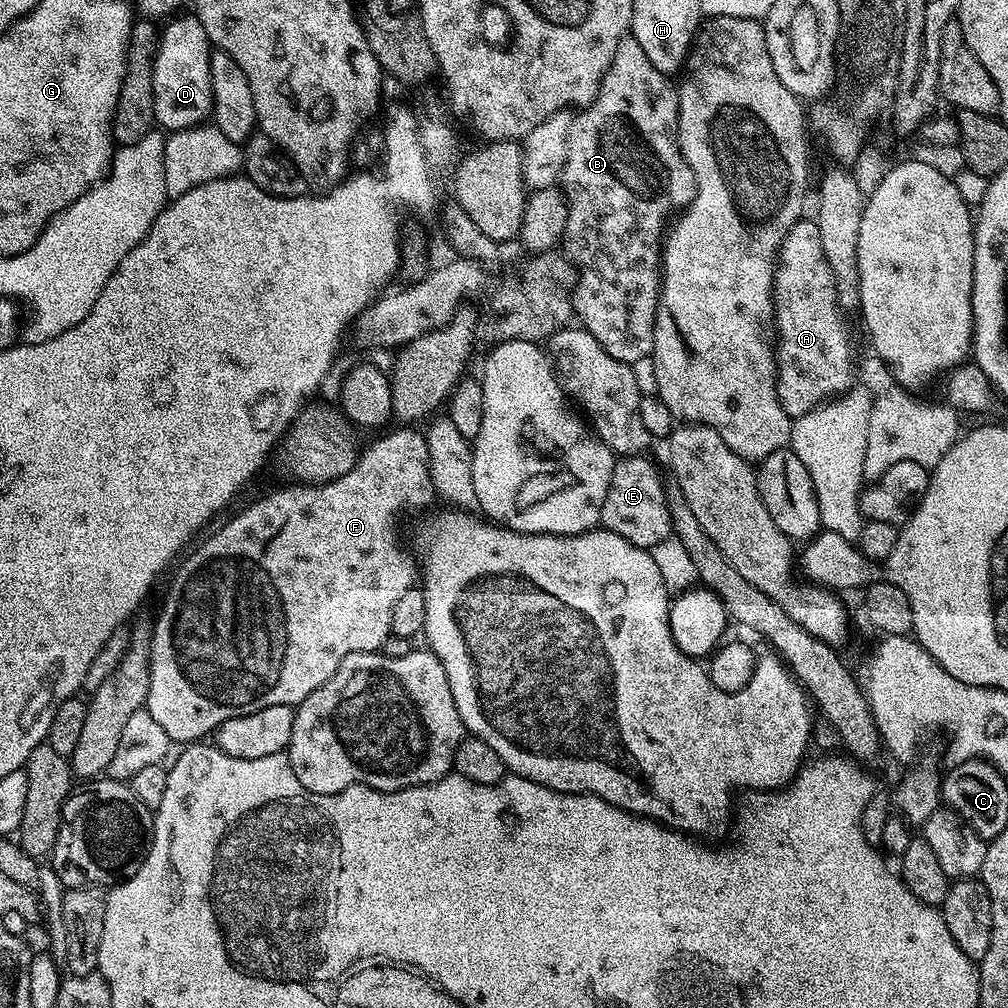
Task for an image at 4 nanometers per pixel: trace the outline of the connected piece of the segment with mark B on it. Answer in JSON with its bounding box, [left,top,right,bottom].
[558,34,696,366]

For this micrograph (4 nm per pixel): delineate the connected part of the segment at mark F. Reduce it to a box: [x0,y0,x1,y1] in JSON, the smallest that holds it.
[146,426,437,746]

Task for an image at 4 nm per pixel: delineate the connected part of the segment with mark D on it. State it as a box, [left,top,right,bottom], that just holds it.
[152,14,213,130]

